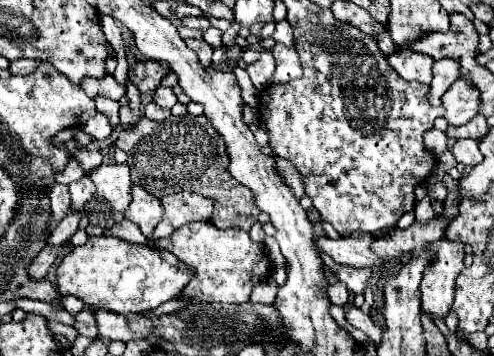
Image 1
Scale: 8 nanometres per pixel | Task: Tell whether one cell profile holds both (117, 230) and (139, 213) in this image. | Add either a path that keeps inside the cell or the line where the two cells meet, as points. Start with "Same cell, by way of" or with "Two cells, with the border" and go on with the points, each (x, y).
Two cells, with the border (125, 218), (129, 219), (130, 221), (133, 221), (140, 228), (140, 231), (146, 236), (146, 239), (148, 239), (150, 243)

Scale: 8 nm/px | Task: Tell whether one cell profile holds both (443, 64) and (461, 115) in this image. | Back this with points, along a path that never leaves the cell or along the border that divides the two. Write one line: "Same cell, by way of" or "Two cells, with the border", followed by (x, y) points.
Two cells, with the border (442, 104), (444, 93), (461, 76)

